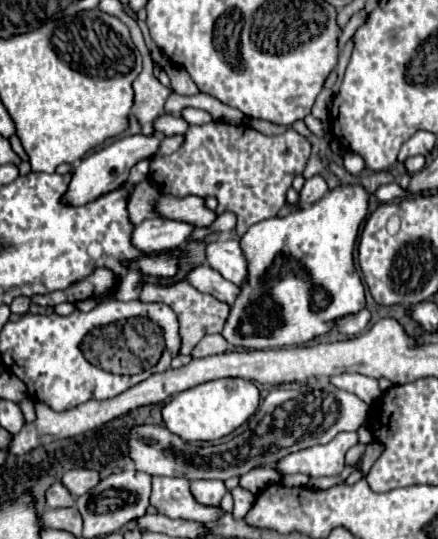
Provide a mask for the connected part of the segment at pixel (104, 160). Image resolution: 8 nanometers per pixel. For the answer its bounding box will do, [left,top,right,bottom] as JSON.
[62,134,160,206]

